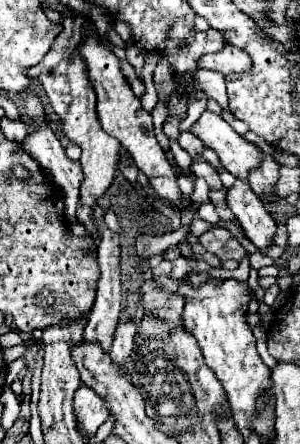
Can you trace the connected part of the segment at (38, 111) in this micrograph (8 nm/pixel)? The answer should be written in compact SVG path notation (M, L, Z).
M30 93L30 95L26 97L26 113L32 117L34 125L38 125L38 131L34 131L32 135L28 135L28 137L24 139L22 149L24 149L32 159L36 159L42 169L50 169L50 171L52 171L54 183L56 183L58 189L64 193L64 205L66 205L64 213L66 213L66 219L74 225L74 223L76 223L76 205L78 205L78 197L80 197L80 185L82 185L82 179L84 179L82 169L80 169L80 163L66 157L64 147L60 145L60 141L56 139L56 135L46 127L48 123L44 121L42 103L40 103L40 99L38 99L34 93Z

